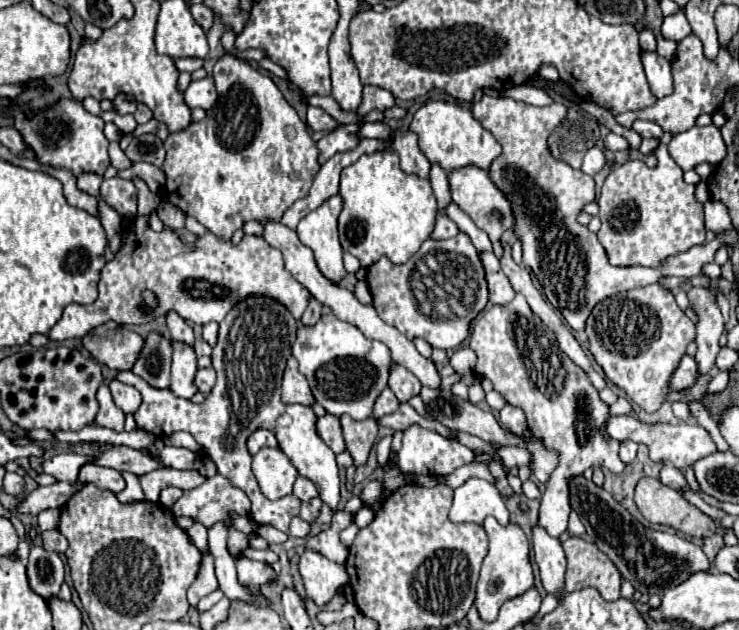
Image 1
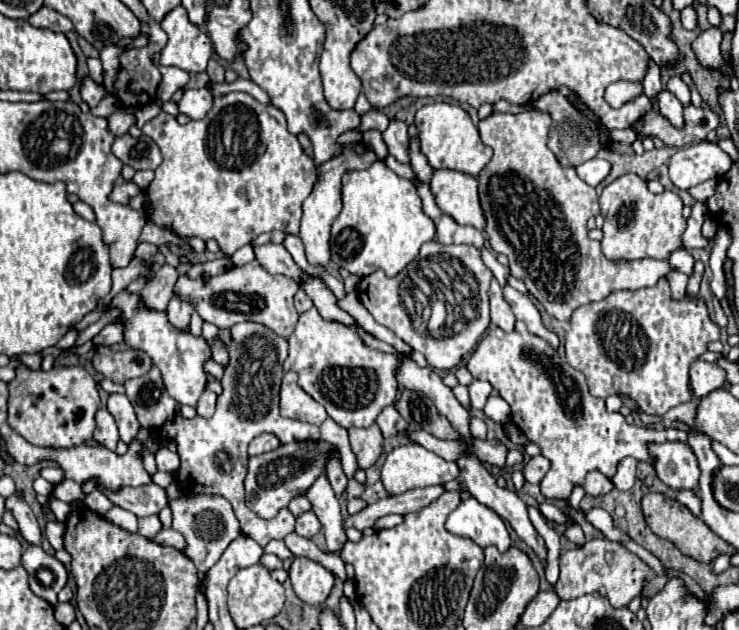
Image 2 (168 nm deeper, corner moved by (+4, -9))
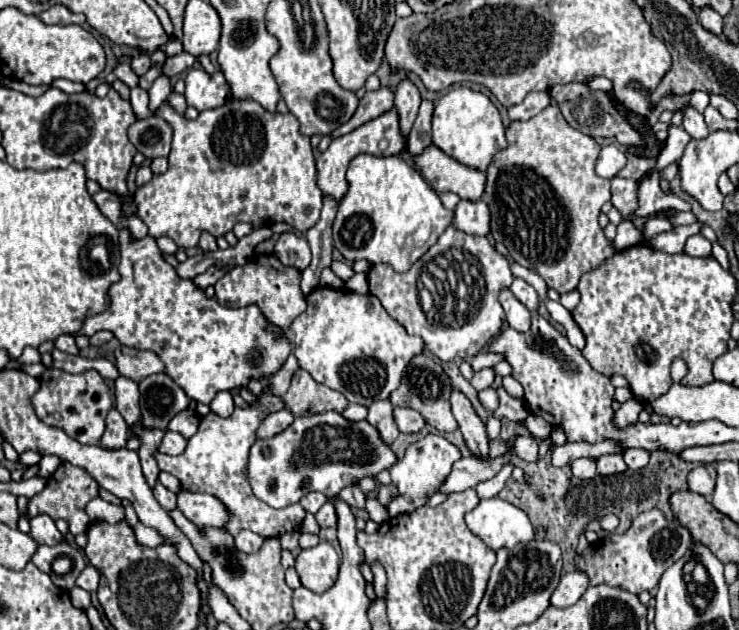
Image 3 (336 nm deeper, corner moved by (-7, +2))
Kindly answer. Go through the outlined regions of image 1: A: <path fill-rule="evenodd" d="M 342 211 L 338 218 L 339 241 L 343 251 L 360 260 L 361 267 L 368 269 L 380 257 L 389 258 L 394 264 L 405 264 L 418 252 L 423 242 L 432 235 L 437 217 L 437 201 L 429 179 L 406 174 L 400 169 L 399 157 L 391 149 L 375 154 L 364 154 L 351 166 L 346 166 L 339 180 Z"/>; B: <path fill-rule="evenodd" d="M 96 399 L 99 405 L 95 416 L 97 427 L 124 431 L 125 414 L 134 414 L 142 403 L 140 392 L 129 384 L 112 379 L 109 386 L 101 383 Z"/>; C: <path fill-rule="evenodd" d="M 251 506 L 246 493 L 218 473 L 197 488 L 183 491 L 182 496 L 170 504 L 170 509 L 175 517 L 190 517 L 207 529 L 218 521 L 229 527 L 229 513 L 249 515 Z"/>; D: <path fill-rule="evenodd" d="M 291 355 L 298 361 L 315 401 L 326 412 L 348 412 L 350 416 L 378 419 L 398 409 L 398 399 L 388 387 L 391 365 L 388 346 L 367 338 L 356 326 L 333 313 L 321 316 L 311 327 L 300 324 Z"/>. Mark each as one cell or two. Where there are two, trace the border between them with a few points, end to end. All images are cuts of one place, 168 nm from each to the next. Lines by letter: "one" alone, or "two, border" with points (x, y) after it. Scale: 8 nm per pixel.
A: one
B: two, border (109, 386), (108, 389), (113, 401), (125, 413)
C: one
D: two, border (387, 387), (374, 401), (372, 406), (373, 416)

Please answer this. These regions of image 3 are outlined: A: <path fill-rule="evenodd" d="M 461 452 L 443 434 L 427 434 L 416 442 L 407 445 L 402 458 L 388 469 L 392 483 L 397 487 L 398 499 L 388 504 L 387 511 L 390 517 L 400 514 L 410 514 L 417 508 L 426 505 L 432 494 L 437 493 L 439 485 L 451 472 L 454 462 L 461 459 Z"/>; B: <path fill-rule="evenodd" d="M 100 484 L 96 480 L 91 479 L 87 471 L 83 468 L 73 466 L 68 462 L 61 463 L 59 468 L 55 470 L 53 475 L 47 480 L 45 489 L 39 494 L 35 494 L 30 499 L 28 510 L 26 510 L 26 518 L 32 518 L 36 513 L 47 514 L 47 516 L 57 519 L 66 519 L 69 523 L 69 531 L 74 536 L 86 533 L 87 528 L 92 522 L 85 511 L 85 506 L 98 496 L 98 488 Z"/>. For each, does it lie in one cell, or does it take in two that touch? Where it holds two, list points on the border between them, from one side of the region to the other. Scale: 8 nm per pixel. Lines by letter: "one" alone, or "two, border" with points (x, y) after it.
A: one
B: one

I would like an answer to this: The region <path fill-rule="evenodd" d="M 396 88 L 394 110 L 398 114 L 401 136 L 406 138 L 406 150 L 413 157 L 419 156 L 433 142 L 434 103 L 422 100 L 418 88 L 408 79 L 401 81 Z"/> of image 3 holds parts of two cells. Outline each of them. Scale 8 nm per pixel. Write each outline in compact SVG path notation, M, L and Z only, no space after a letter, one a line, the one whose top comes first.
M408 79L401 81L396 88L397 91L394 92L394 110L398 114L401 136L406 138L415 123L422 98L418 88Z
M422 100L415 123L412 125L409 135L406 136L406 150L413 157L423 154L425 148L432 145L433 111L434 103Z

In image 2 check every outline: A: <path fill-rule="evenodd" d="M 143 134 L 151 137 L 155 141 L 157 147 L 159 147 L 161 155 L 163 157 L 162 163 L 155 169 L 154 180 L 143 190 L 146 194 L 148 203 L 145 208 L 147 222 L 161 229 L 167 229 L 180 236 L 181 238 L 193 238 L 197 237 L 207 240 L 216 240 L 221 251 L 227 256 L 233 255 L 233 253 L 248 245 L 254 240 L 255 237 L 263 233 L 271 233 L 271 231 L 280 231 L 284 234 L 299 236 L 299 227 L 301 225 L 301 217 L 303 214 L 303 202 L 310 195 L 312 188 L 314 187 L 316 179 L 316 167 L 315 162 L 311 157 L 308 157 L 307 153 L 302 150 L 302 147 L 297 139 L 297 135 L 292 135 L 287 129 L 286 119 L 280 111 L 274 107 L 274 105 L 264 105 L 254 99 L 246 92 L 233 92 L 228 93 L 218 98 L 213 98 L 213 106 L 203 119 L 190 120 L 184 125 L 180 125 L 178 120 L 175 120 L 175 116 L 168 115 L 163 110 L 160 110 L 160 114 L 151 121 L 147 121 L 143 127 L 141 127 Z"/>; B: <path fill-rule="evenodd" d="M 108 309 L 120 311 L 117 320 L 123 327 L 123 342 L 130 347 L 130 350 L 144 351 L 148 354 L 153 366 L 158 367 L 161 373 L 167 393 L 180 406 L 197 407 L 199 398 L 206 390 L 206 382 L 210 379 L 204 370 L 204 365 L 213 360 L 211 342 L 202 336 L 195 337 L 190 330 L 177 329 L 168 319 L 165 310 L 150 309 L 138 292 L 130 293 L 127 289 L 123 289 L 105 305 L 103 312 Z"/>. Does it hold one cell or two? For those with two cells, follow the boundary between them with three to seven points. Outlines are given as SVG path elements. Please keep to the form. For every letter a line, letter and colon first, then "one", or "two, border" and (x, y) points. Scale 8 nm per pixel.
A: one
B: one

